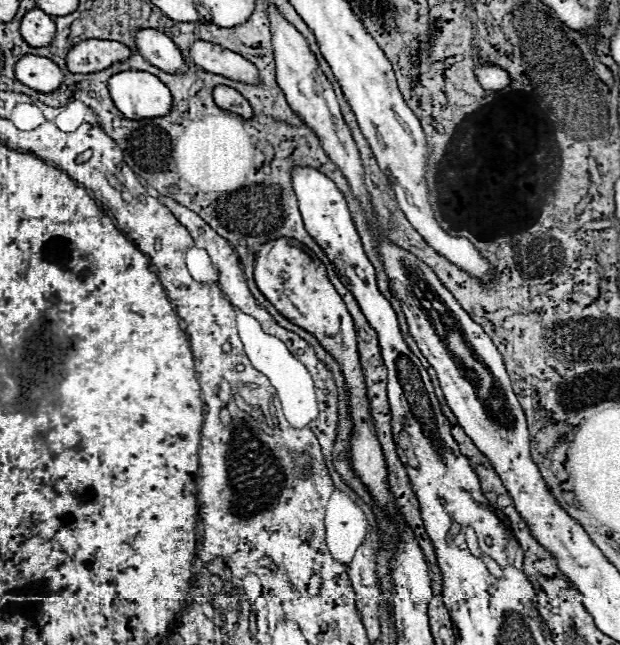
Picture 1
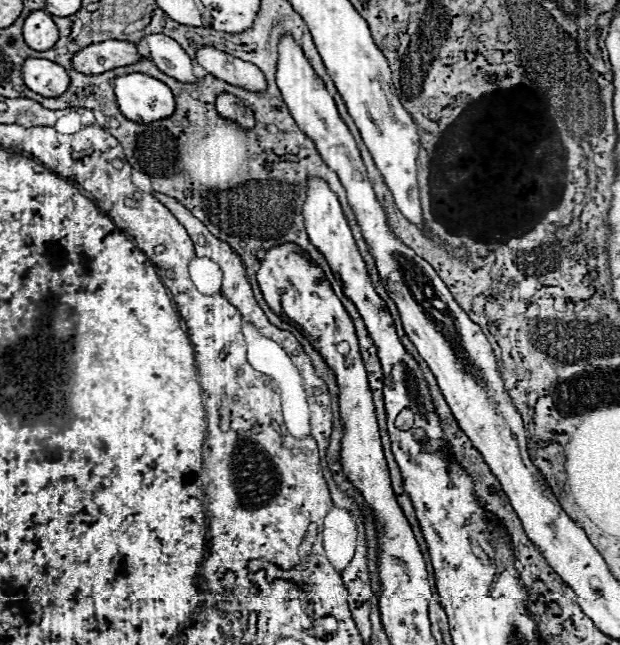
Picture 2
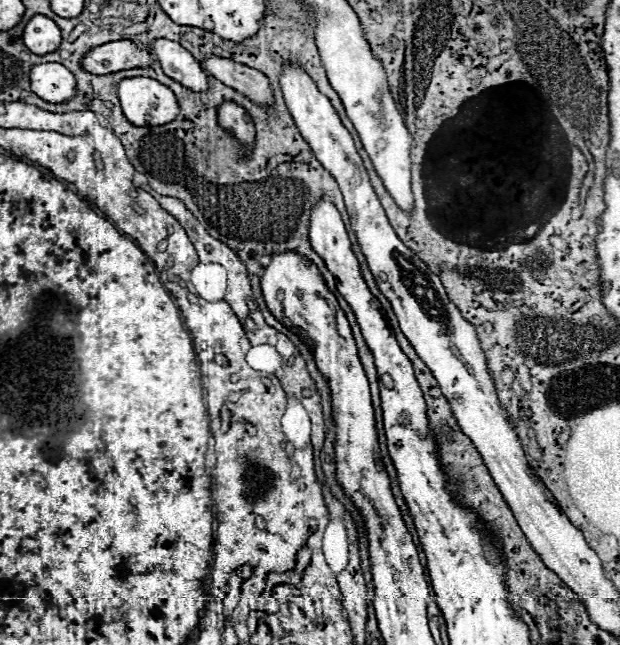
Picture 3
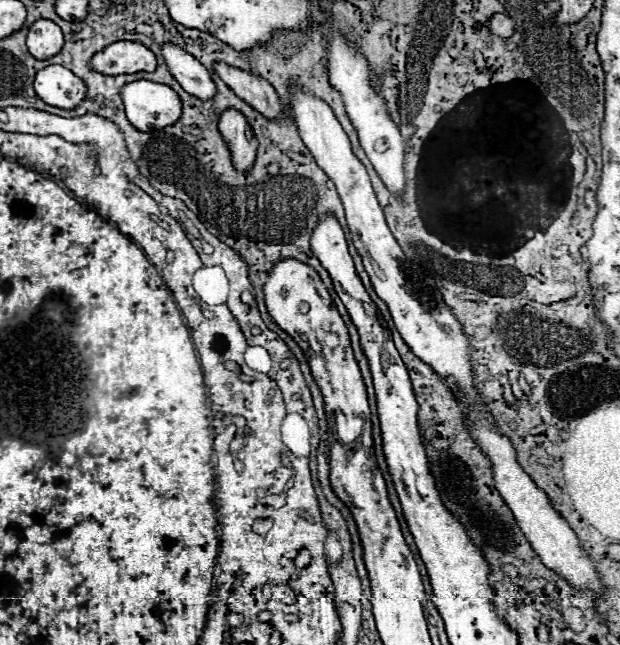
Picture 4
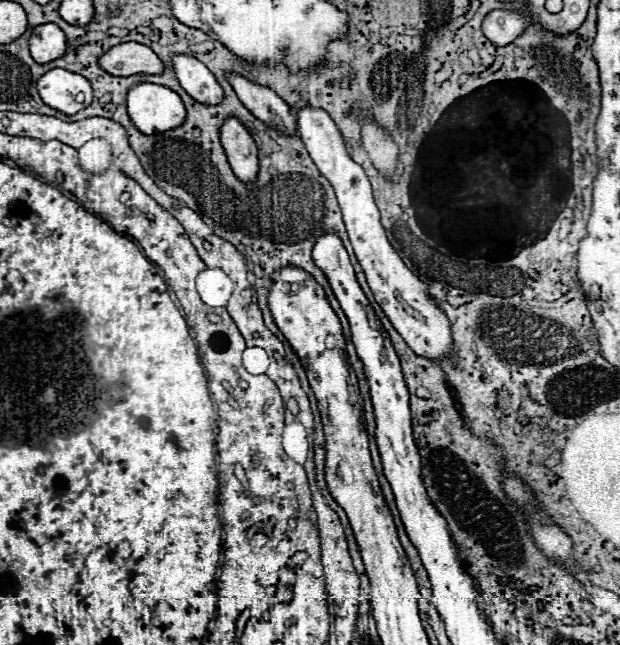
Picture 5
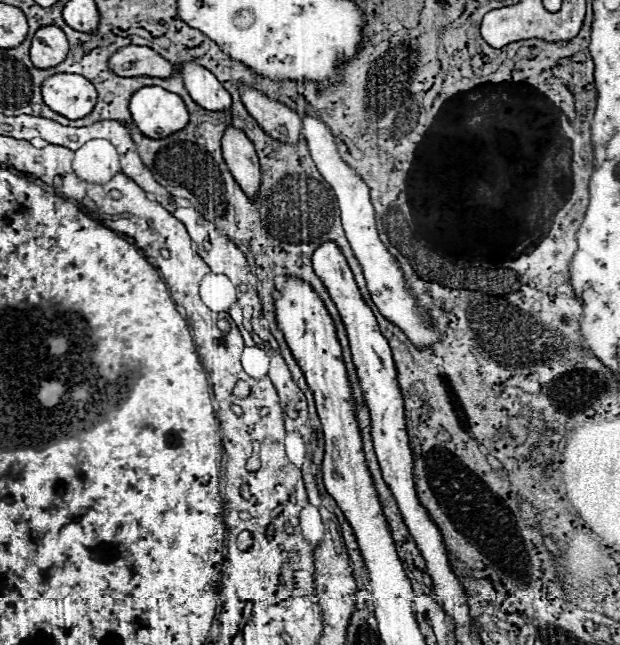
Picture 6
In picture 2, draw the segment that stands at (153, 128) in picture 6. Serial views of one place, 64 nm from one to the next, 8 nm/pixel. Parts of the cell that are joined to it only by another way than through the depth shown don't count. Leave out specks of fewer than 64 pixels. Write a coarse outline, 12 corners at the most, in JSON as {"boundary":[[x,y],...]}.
{"boundary":[[148,74],[114,78],[122,114],[154,122],[174,114],[170,88]]}

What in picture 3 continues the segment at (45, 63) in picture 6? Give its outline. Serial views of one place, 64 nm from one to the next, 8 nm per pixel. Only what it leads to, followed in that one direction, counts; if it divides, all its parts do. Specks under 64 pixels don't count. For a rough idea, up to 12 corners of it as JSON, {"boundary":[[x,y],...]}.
{"boundary":[[44,14],[24,28],[24,44],[34,54],[58,50],[60,28]]}

